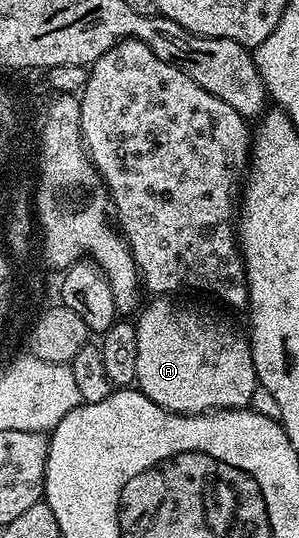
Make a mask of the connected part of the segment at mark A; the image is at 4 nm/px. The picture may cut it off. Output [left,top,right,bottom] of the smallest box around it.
[136,298,259,415]

